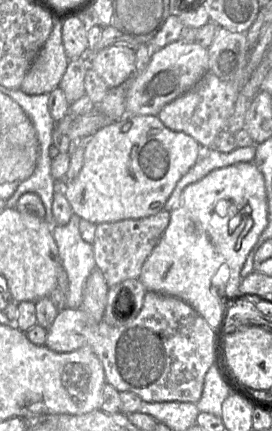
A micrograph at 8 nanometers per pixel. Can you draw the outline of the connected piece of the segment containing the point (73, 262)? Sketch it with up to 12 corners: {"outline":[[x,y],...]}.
{"outline":[[81,217],[52,225],[68,278],[66,308],[78,309],[96,266]]}

